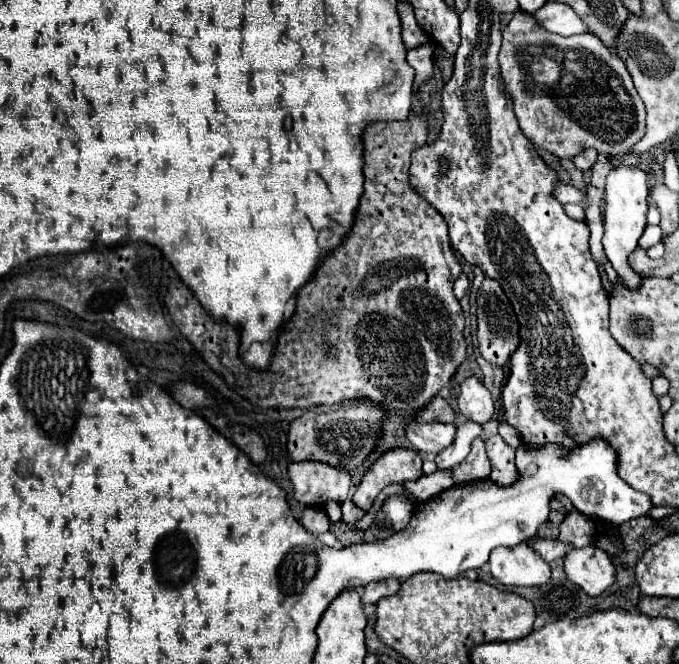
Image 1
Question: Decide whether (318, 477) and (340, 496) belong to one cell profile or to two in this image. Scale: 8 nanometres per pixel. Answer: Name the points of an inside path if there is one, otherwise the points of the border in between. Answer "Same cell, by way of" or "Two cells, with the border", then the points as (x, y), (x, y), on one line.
Same cell, by way of (330, 487)

